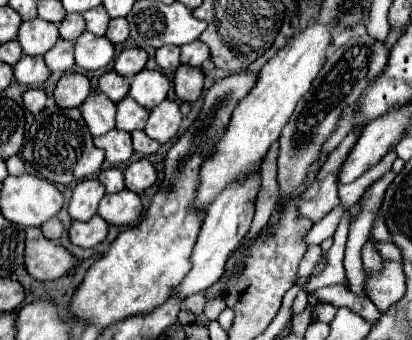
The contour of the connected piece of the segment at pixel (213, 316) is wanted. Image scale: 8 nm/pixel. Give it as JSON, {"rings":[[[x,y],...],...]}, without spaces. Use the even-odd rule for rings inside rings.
{"rings":[[[216,298],[207,302],[203,313],[209,320],[216,320],[226,307],[226,303],[223,299]]]}

